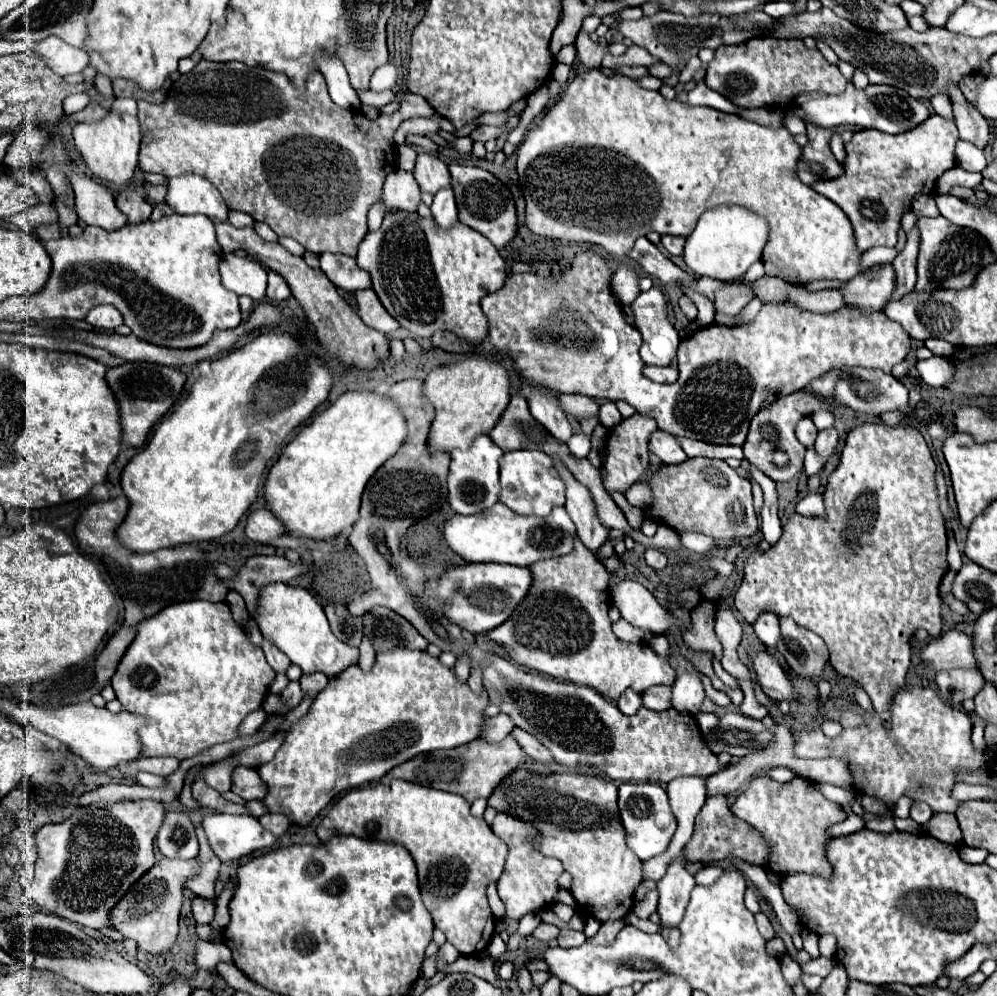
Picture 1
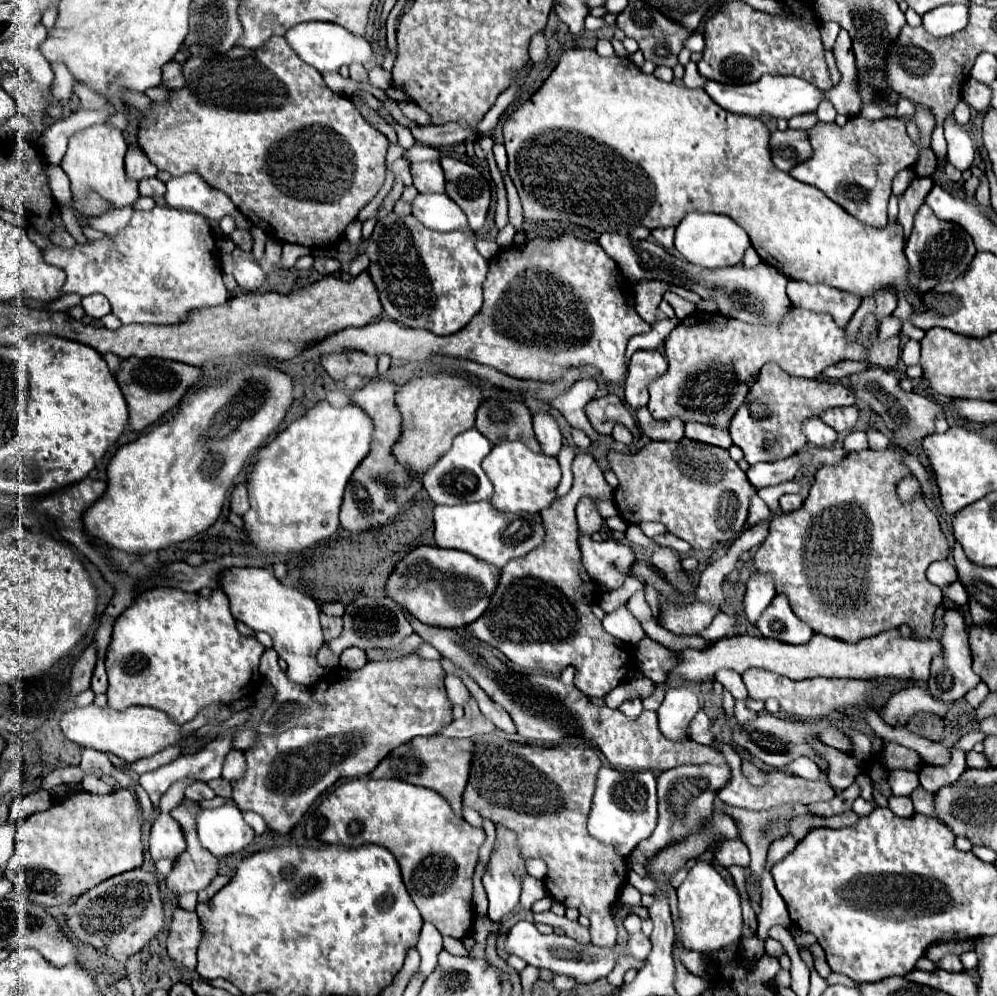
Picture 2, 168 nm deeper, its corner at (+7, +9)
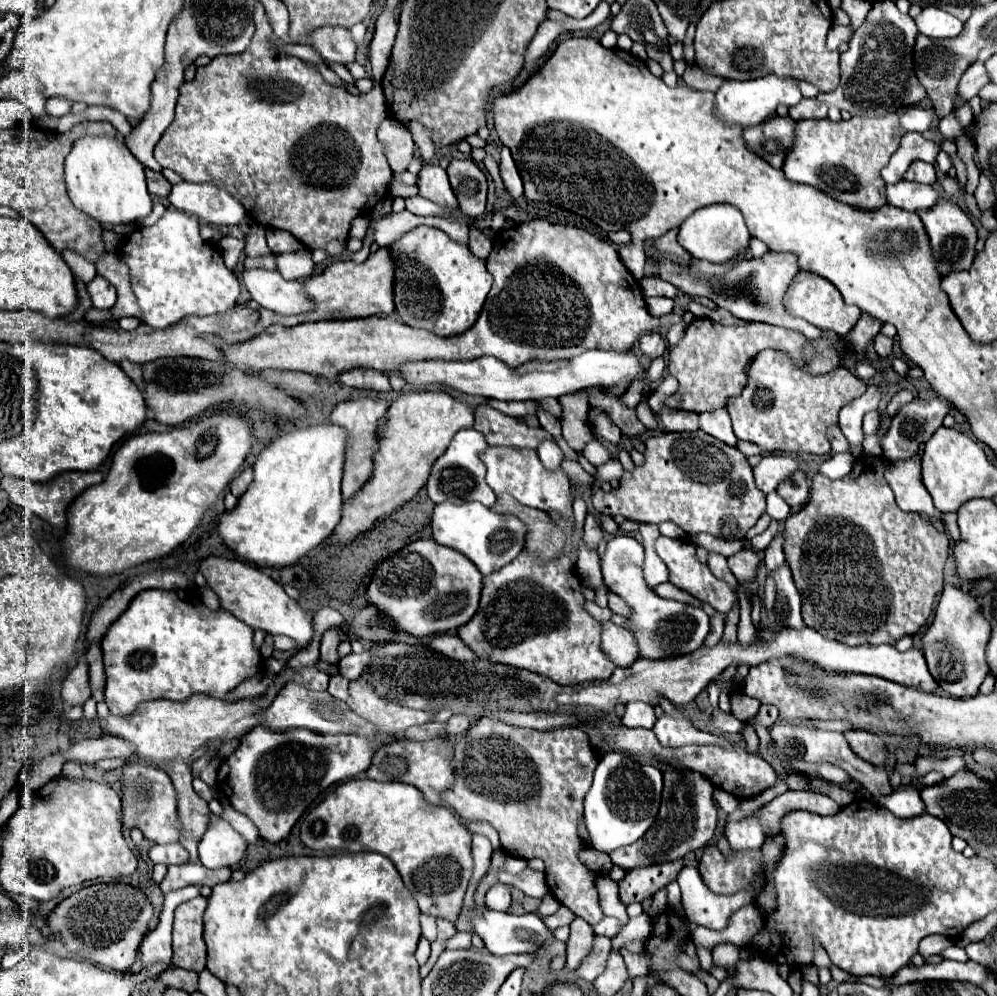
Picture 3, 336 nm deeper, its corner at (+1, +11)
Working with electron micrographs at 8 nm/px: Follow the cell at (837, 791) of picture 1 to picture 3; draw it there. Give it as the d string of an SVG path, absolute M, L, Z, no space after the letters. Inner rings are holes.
M817 764L817 776L821 776L827 782L835 782L835 784L843 782L843 770L831 764Z

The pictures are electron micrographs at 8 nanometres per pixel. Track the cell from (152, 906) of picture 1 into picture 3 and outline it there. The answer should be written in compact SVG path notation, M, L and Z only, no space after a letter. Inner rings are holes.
M111 882L111 884L95 884L95 886L89 886L89 888L83 888L75 894L71 894L69 898L65 898L47 918L49 922L49 928L55 932L55 936L67 944L67 948L79 956L78 960L89 960L97 966L103 966L103 968L109 968L109 970L119 970L119 972L125 972L131 968L131 964L135 962L135 956L137 956L137 950L139 950L139 944L143 940L143 936L147 934L149 930L149 920L153 918L153 904L149 902L149 898L137 890L135 886L131 884L125 884L125 882Z

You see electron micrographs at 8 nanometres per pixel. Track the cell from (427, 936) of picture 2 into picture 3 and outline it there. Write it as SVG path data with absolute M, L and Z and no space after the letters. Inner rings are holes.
M421 916L421 930L423 930L423 936L433 942L437 938L437 924L435 924L435 918L431 916Z

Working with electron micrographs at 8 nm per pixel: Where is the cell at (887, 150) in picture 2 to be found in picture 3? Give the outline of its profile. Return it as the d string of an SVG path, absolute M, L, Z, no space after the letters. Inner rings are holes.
M897 112L877 116L877 118L853 116L851 120L839 120L839 122L831 122L829 118L799 120L795 126L795 132L797 132L795 148L787 154L787 160L783 164L783 172L789 180L815 186L821 192L833 196L835 200L855 206L859 210L879 210L887 204L885 182L881 178L881 170L889 164L889 158L893 156L893 152L897 152L899 142L903 138L903 132L899 130L899 114Z

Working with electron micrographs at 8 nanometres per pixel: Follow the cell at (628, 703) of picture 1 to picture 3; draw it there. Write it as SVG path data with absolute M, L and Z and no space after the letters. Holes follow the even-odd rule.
M629 702L621 718L621 722L629 728L653 728L655 720L657 718L655 718L653 706L647 702Z

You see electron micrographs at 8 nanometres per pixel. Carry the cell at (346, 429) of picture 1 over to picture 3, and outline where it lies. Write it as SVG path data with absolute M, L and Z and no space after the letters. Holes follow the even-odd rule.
M333 422L293 428L267 446L253 464L253 480L235 510L219 520L223 542L257 566L291 566L331 536L341 520L341 480L349 434Z

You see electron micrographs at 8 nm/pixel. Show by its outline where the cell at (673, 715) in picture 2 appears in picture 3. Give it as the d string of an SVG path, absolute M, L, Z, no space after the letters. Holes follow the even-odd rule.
M677 706L675 714L661 716L655 722L653 732L663 746L671 746L671 748L687 745L719 745L726 749L733 747L722 736L711 736L707 732L697 730L681 706Z

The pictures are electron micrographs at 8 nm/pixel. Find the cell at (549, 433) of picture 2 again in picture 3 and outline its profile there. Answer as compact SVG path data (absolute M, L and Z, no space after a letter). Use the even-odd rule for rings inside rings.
M543 440L537 448L537 454L539 454L543 466L549 470L555 470L563 462L563 450L557 446L555 440Z

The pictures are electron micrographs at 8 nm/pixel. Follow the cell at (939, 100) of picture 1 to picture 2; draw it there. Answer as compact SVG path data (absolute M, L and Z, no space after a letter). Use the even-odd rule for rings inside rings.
M951 114L945 118L945 138L949 144L949 150L947 150L949 164L953 164L957 170L967 170L973 162L975 146L969 134L953 120Z

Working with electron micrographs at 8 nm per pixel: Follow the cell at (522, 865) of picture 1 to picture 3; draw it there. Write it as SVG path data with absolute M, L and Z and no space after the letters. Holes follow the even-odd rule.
M493 884L485 896L485 902L487 902L487 908L491 910L501 910L501 912L507 912L509 906L511 906L511 894L513 894L513 886L509 884Z

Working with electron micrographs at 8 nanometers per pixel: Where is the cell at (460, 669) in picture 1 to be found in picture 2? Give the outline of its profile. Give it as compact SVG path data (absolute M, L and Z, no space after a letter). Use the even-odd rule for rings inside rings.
M447 674L445 676L445 688L447 696L453 705L465 706L469 702L469 691L457 676Z

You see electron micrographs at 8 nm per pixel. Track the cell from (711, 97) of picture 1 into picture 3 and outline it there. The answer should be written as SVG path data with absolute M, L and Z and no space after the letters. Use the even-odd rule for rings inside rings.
M769 74L765 78L757 78L757 80L747 80L747 82L739 82L739 80L725 80L721 84L721 88L715 94L715 114L731 124L739 124L743 128L747 126L755 126L765 122L767 118L771 118L777 110L777 106L795 106L801 102L801 90L799 90L799 80L789 78L789 76L775 76Z

